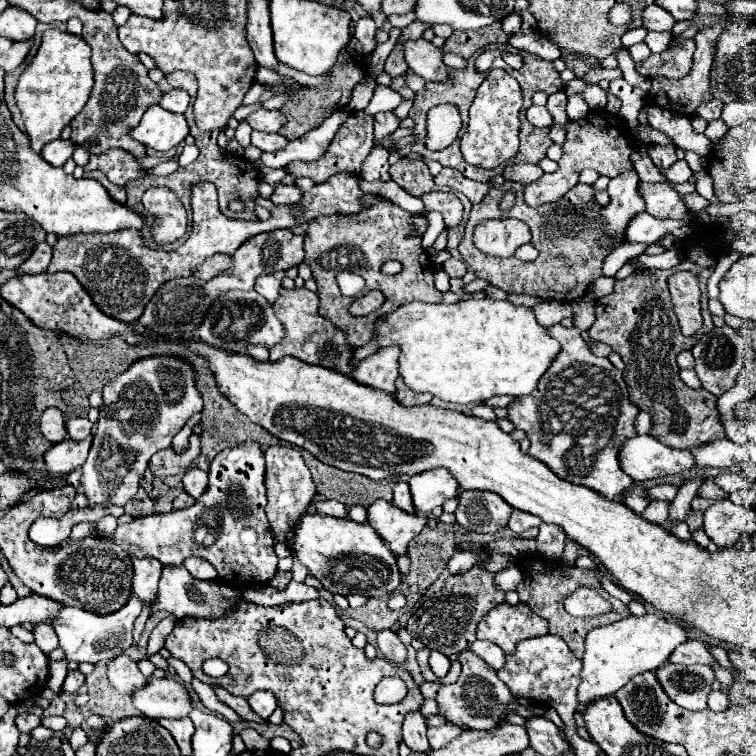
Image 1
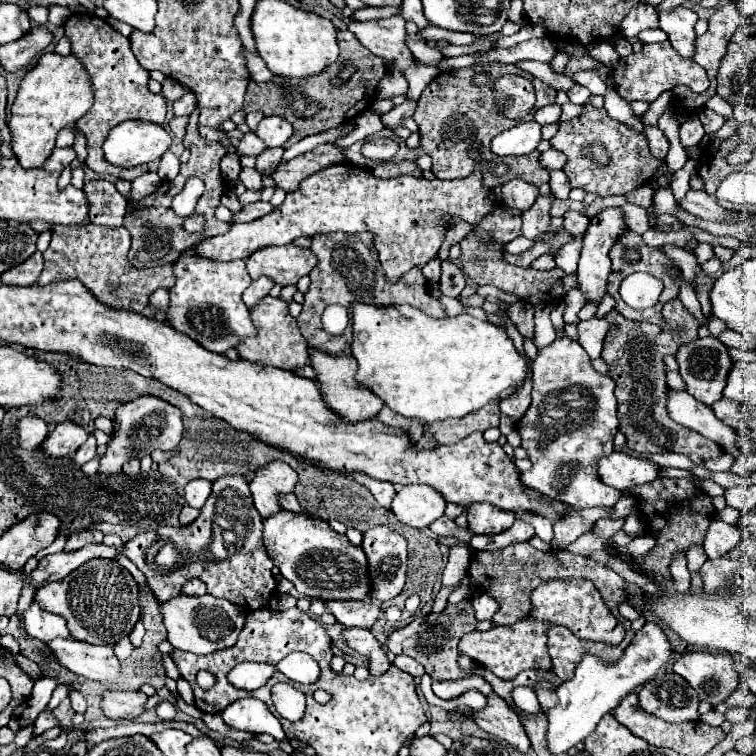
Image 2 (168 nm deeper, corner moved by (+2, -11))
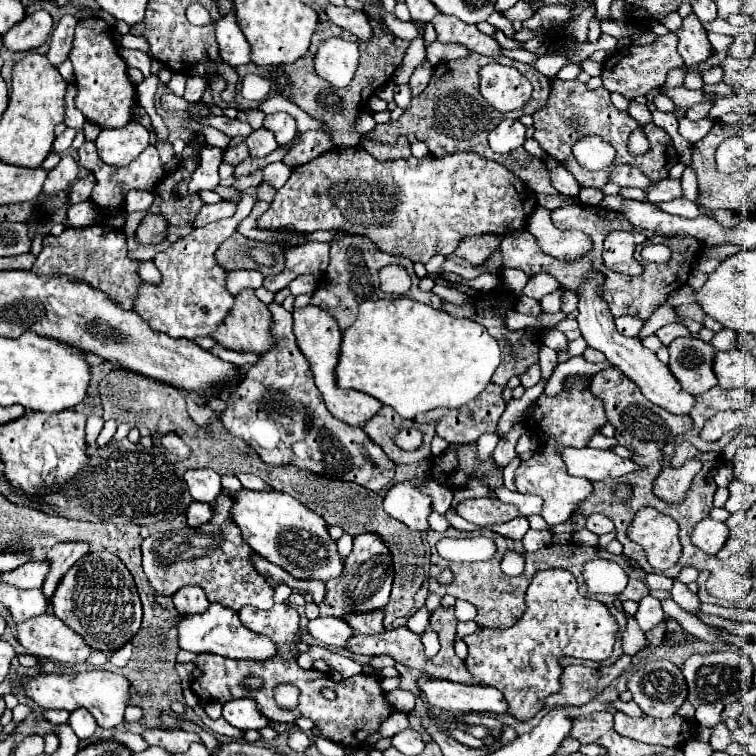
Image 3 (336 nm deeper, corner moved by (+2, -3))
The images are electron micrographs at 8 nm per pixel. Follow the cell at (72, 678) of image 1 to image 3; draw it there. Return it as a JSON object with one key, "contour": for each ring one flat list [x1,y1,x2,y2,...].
{"contour":[[78,708,70,714,70,720,68,720,76,732,78,738,92,738,94,730,96,730,96,720,92,718,92,714,86,710,86,708]]}

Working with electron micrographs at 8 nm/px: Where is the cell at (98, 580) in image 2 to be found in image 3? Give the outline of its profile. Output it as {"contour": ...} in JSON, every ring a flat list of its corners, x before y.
{"contour":[[92,552,86,554,82,560,78,560,78,564,74,564,70,572,66,572,62,584,56,588,52,596,52,610,68,628,72,628,78,636,82,636,92,650,102,650,102,652,120,650,126,642,132,640,142,622,142,604,136,592,134,578,128,572,128,568,120,560,116,560,116,556,110,552,98,552,98,554]]}

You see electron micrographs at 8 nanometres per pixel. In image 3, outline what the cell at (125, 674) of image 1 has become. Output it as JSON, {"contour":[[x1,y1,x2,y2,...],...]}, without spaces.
{"contour":[[48,612,18,622,16,638,30,654,64,664,86,662,92,652,92,648,82,644,82,638,74,630,70,630,58,616]]}

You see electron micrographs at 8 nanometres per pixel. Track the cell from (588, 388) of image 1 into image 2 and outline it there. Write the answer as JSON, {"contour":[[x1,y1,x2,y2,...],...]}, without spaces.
{"contour":[[568,336,556,338,552,344,538,350,536,360,532,362,532,404,516,424,516,430,522,436,522,448,528,452,532,462,532,468,520,474,526,486,574,508,614,506,622,498,620,490,606,486,598,476,598,458,614,452,612,440,618,432,614,388,614,380,610,376,598,374,592,368,590,356,576,340,570,340]]}

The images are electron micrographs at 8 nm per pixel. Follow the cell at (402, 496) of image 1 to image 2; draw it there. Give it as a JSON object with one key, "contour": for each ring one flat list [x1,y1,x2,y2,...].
{"contour":[[354,476,354,480,358,484,364,484,366,488,370,488,370,492,374,494,374,498,378,500,378,504,382,504,384,508,390,510,390,504,392,504,392,498,396,494,394,486,390,482,380,482,380,480,370,480,366,476]]}

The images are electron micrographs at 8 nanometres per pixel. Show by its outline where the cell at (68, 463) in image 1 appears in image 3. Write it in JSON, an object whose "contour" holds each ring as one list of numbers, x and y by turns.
{"contour":[[90,416,88,418,88,422,86,422,86,442,88,442,88,446,96,444,96,438,100,434,102,426,104,426,104,420,100,416]]}

